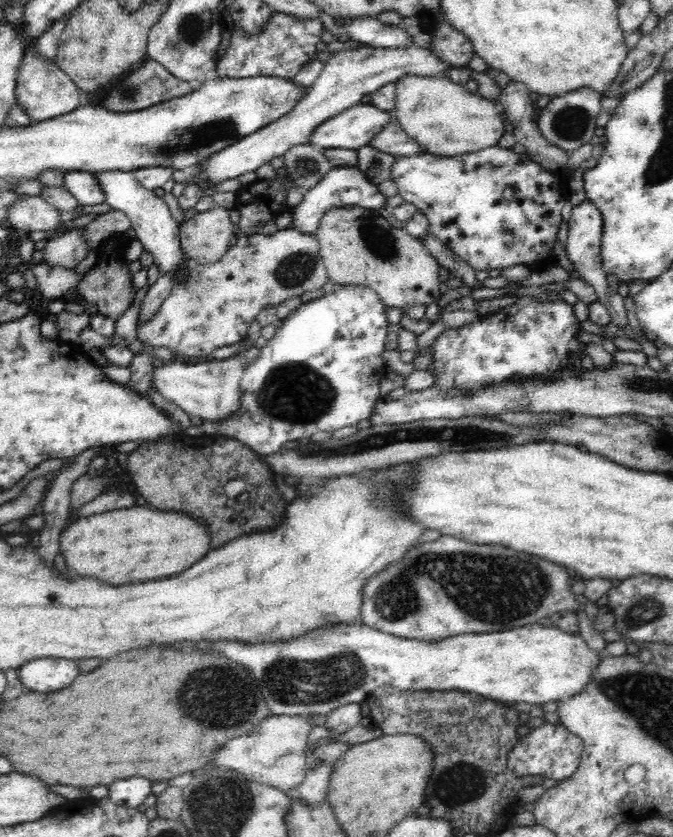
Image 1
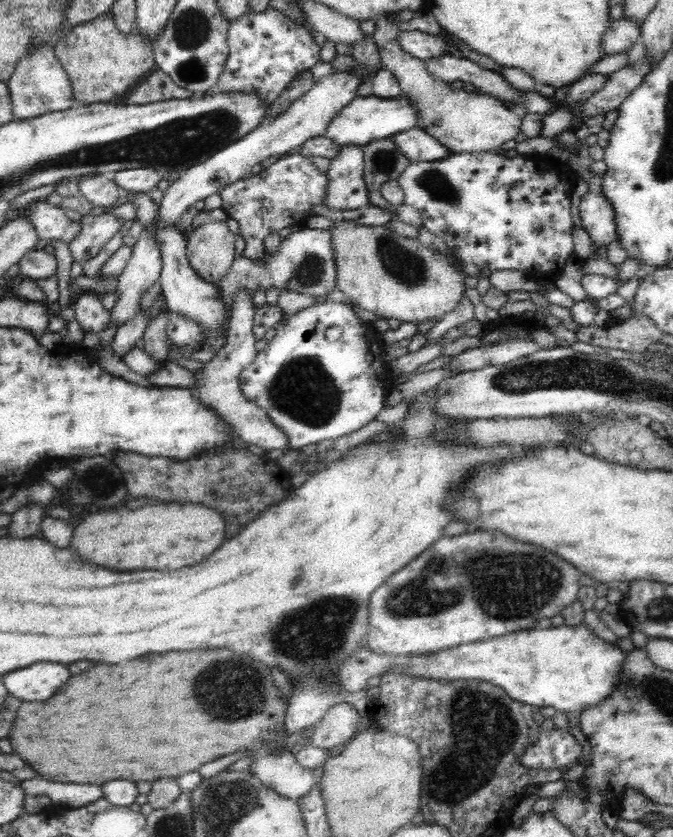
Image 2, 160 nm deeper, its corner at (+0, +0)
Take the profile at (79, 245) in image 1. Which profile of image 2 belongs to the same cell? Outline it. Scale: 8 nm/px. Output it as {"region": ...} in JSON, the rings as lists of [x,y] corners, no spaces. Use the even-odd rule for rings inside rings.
{"region":[[[112,213],[88,215],[81,218],[82,228],[74,240],[68,242],[73,260],[84,264],[96,256],[105,244],[122,228],[124,221]]]}

